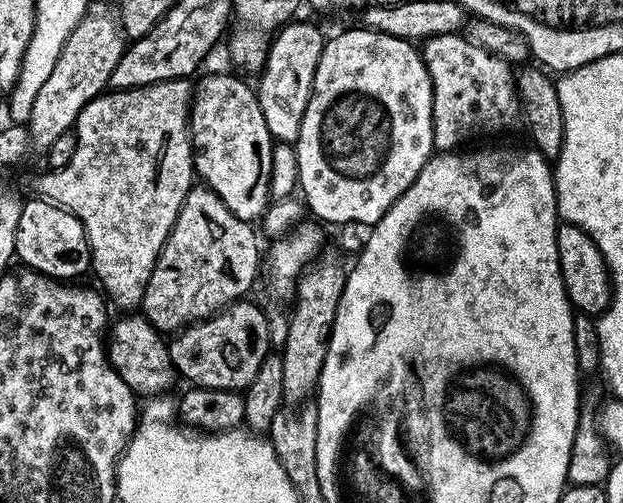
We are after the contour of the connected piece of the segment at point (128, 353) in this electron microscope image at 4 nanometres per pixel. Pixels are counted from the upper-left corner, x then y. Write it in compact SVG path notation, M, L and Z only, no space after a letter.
M127 313L110 324L109 338L106 340L107 360L111 368L129 385L136 396L159 397L174 385L177 372L171 363L171 353L166 342L162 343L160 332L156 331L142 314Z

